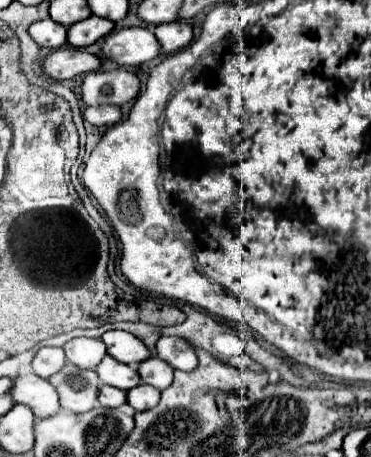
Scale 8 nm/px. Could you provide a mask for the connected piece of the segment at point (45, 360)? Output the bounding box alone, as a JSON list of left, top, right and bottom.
[31,347,65,379]

